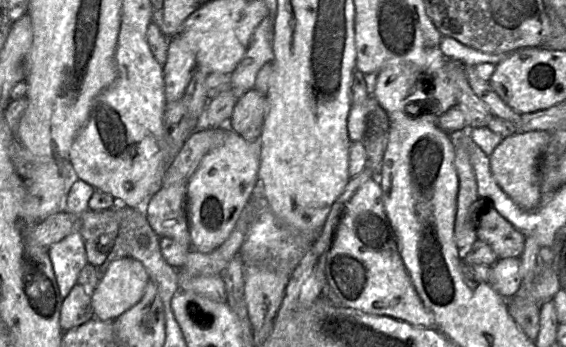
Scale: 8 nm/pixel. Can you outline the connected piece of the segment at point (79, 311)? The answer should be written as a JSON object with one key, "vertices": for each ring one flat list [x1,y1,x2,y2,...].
{"vertices":[[79,282,63,298,60,325,64,331,78,327,94,318,93,292]]}

